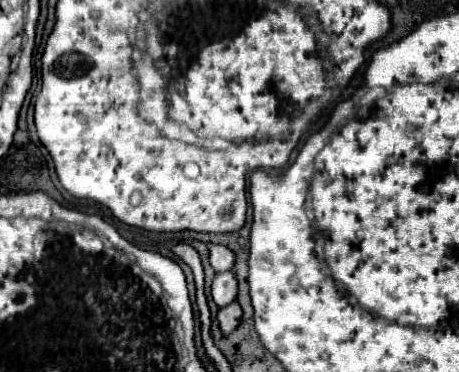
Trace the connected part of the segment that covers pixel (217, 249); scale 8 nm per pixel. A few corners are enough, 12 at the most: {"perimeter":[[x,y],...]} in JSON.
{"perimeter":[[209,245],[211,267],[229,271],[235,263],[235,253],[225,245]]}

